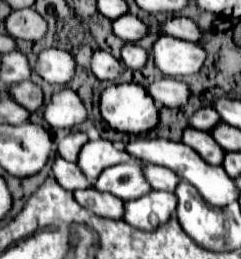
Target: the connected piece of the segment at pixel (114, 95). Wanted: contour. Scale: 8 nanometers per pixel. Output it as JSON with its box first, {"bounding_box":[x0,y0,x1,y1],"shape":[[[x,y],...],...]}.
{"bounding_box":[99,83,159,133],"shape":[[[135,83],[103,89],[99,97],[99,111],[113,129],[125,133],[145,133],[159,121],[153,99],[149,99],[149,93]]]}

